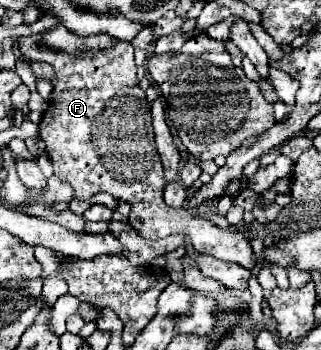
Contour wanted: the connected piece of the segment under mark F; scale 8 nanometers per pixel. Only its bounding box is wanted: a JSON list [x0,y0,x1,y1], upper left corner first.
[19,36,255,270]

